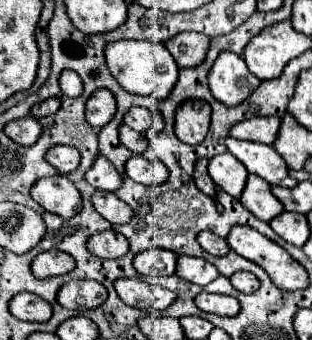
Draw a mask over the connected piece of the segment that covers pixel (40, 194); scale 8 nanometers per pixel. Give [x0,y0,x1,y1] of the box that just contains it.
[31,174,81,218]

